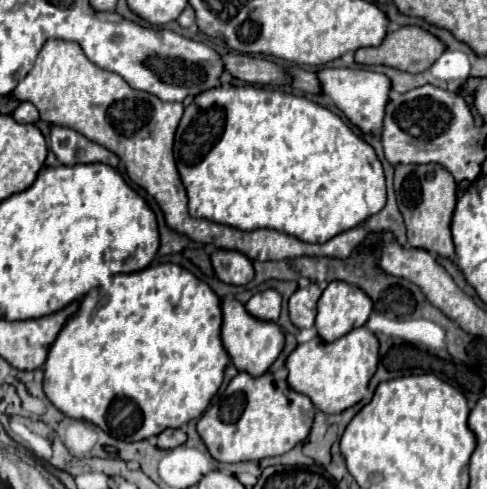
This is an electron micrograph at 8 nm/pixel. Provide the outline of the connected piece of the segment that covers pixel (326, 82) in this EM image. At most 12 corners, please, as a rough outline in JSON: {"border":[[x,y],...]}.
{"border":[[316,72],[328,96],[362,132],[380,132],[390,100],[384,74]]}

